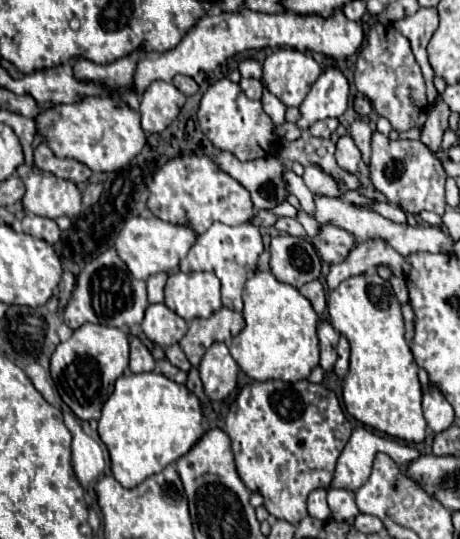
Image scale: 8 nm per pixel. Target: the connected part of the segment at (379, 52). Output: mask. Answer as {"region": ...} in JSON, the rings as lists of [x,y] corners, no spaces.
{"region":[[[378,22],[368,30],[364,48],[356,62],[354,82],[358,92],[372,102],[374,110],[380,116],[390,120],[394,130],[406,132],[426,122],[428,102],[426,102],[426,86],[424,86],[420,66],[414,60],[410,42],[392,26],[384,26]]]}

